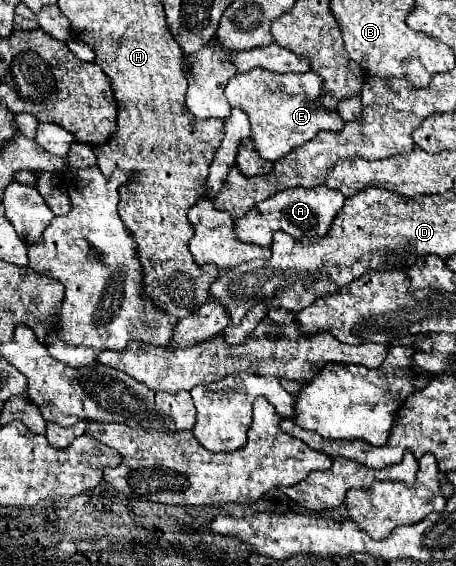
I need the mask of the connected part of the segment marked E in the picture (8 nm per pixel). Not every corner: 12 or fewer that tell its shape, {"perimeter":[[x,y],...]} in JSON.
{"perimeter":[[262,68],[226,84],[252,124],[258,154],[276,162],[344,120],[316,98],[314,72]]}

